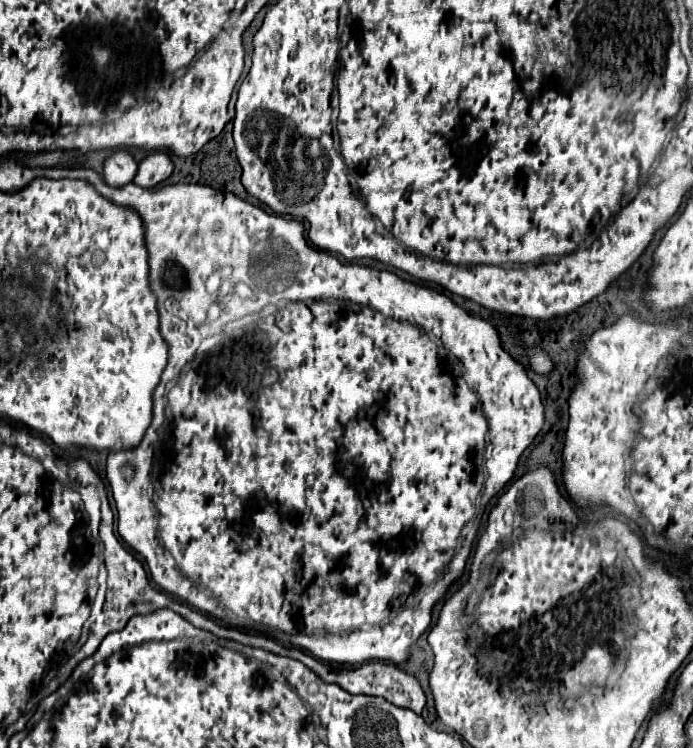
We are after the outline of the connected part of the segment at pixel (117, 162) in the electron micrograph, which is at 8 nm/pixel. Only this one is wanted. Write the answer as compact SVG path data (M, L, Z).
M115 151L103 163L103 177L113 187L121 187L133 181L135 171L137 171L137 163L129 151Z

